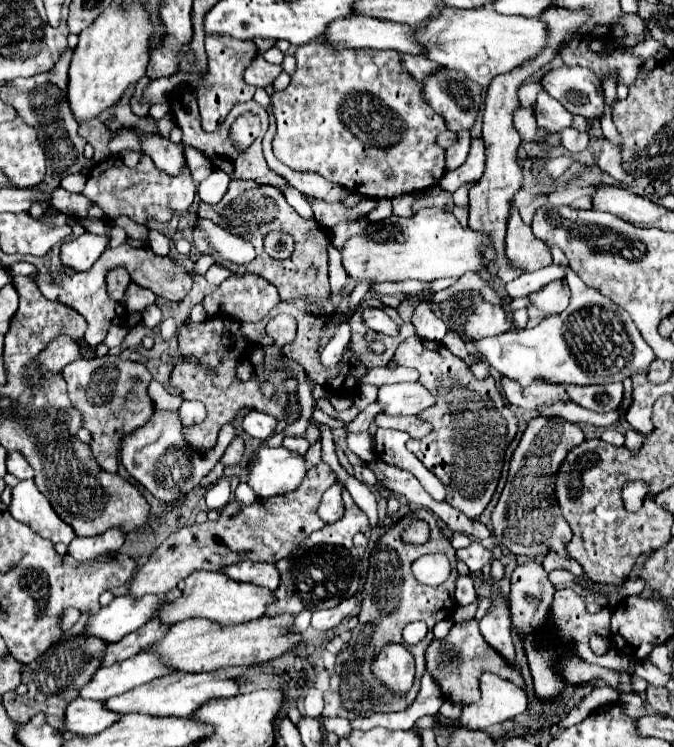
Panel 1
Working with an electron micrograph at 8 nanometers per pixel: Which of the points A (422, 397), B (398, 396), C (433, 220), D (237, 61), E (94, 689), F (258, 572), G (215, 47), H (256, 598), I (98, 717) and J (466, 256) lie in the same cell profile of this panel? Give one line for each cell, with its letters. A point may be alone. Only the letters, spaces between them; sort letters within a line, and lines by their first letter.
A B
C J
D G
E
F
H
I

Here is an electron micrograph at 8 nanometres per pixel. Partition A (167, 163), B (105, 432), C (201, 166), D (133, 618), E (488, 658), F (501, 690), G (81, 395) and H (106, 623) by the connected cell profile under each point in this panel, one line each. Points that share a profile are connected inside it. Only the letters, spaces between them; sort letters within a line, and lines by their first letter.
A
B G
C
D H
E
F

